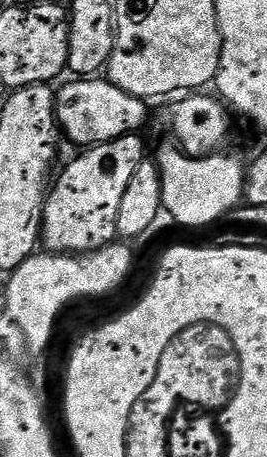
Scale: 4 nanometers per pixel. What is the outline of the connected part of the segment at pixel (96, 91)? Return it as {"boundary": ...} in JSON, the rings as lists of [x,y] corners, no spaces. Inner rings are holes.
{"boundary":[[[101,77],[75,79],[75,82],[69,83],[63,89],[58,90],[56,94],[56,117],[66,138],[68,135],[75,144],[79,145],[78,147],[90,147],[123,137],[126,133],[140,132],[147,119],[146,105],[148,104],[142,98],[121,91],[110,80]]]}

